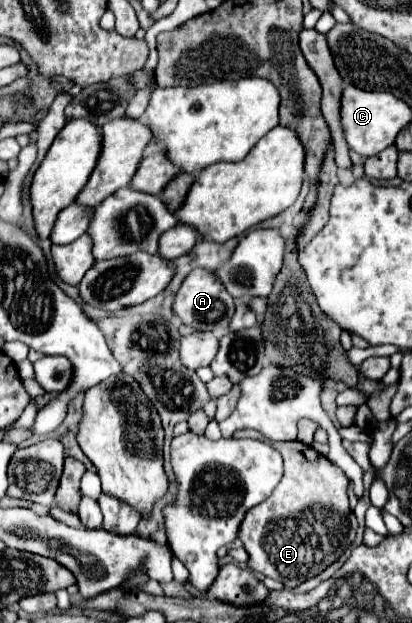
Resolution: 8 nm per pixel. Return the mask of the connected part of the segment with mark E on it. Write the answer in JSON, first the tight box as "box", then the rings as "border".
{"box":[239,440,357,589],"border":[[[298,440],[287,443],[271,441],[271,447],[275,447],[283,457],[283,467],[285,467],[283,477],[267,501],[247,511],[245,521],[241,523],[239,539],[243,541],[243,547],[249,553],[247,565],[251,571],[277,579],[287,589],[295,589],[303,581],[319,575],[325,567],[329,567],[343,555],[343,551],[355,539],[357,519],[347,501],[349,479],[337,465],[333,465],[325,455],[317,453],[311,445],[305,445]]]}

